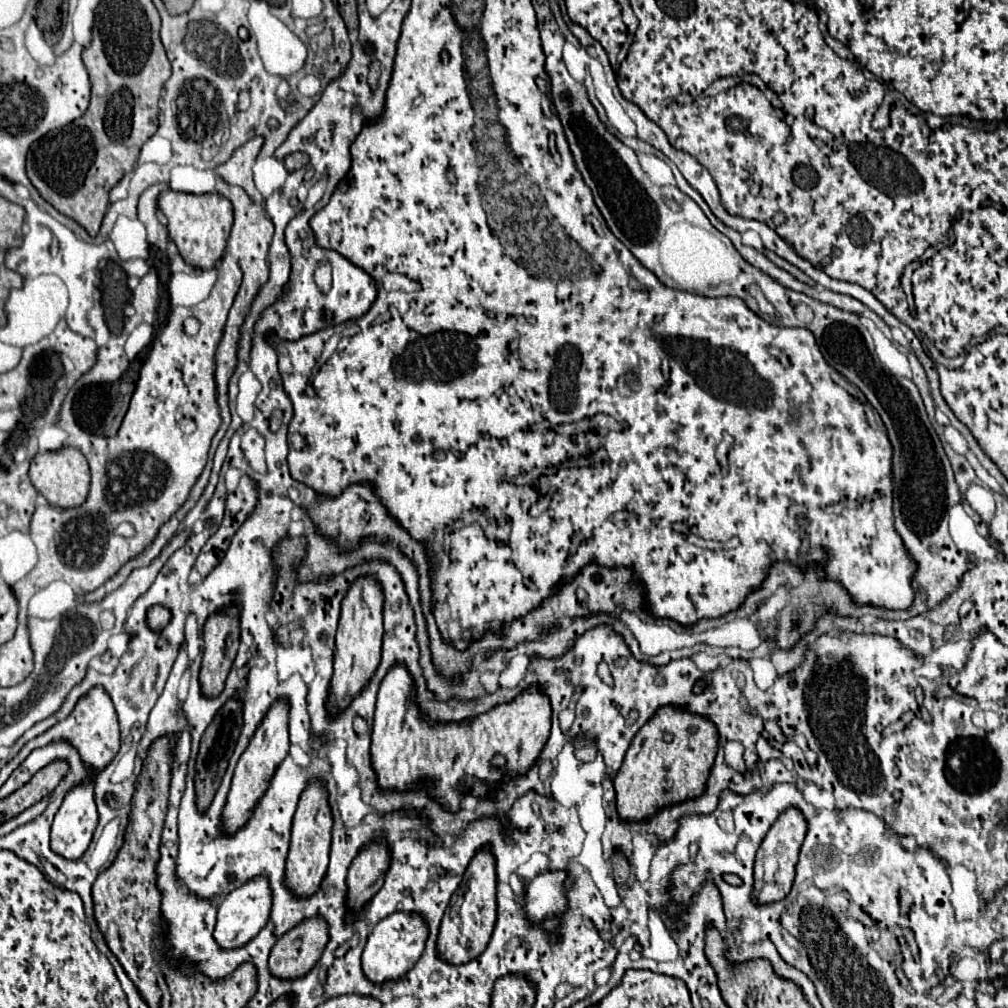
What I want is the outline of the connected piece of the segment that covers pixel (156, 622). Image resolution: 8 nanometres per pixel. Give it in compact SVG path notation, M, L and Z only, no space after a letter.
M153 605L147 609L147 625L153 631L161 631L171 621L171 611L165 605Z

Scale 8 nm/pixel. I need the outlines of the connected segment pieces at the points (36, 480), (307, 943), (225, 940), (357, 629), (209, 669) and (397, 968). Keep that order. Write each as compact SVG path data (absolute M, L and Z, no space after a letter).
M63 447L59 451L53 453L37 453L31 461L31 469L29 469L29 477L31 483L35 485L35 489L51 503L51 505L59 505L63 509L69 507L79 507L85 503L87 495L89 495L89 485L91 485L91 471L89 471L89 463L85 459L83 453L79 453L73 447Z
M317 917L303 921L273 945L269 955L269 973L277 979L305 977L319 961L325 943L325 923L317 921Z
M255 877L253 881L229 893L229 897L225 897L217 909L217 923L213 931L217 945L221 949L245 947L265 927L269 919L269 909L271 909L271 893L269 893L269 883L265 881L265 877Z
M357 579L341 605L341 619L337 629L335 665L331 677L329 697L325 701L327 713L337 715L345 711L351 701L369 685L381 663L383 639L383 593L373 579Z
M237 607L227 609L225 615L209 617L203 629L203 641L203 663L199 671L201 693L205 697L219 697L239 647Z
M393 913L385 919L381 919L373 933L367 939L365 951L361 955L361 965L363 965L363 973L365 977L375 983L375 985L383 985L387 981L399 981L403 979L413 965L419 961L423 947L425 947L425 939L427 939L427 925L421 917L417 915L407 915L407 913Z

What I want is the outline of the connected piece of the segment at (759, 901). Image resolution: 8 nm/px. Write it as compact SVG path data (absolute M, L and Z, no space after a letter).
M787 809L769 829L767 837L763 839L757 859L755 859L755 883L753 883L753 901L755 905L769 905L773 901L781 901L789 895L793 877L795 877L795 865L799 847L805 839L805 819L797 809Z

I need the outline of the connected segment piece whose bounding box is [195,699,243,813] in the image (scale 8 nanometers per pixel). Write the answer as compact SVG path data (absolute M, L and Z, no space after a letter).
M227 701L221 711L215 715L213 723L207 727L203 739L201 739L201 745L199 745L199 755L197 755L197 761L195 761L195 795L197 795L197 809L199 813L205 813L215 797L215 791L221 783L221 777L225 775L225 769L227 769L227 763L229 763L229 757L233 755L233 749L235 749L235 743L237 743L237 737L241 733L241 701Z

